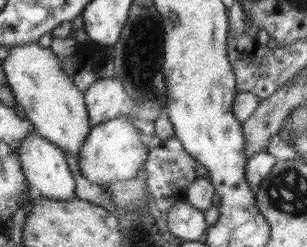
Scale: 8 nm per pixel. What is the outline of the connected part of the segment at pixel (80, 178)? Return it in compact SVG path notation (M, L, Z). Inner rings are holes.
M64 153L69 169L76 183L76 196L83 201L88 201L95 205L100 205L106 210L115 213L116 206L113 201L110 200L109 194L105 192L102 186L94 185L82 175L82 170L80 169L80 164L78 159L70 153Z

